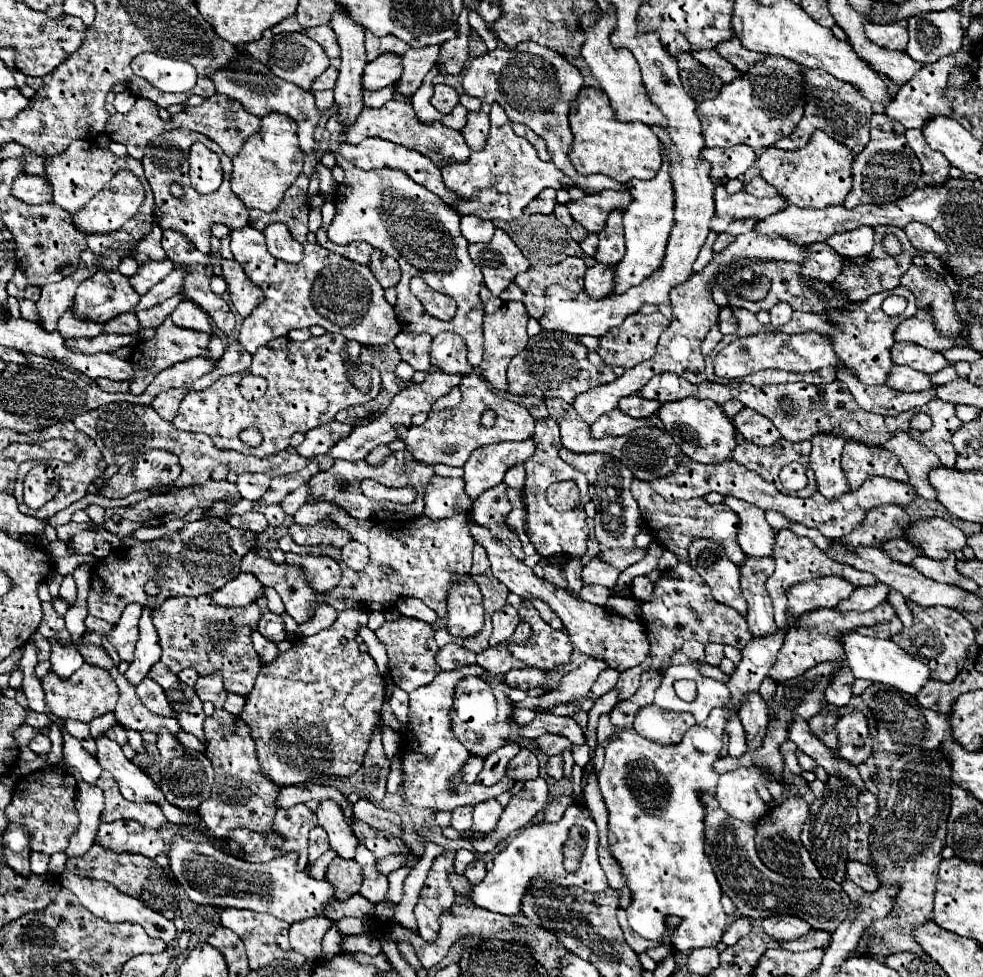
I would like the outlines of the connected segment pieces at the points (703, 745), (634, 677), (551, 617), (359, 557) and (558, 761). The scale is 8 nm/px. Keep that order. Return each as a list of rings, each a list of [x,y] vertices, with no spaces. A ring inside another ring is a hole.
[[[778,629],[768,637],[752,637],[746,643],[746,647],[742,649],[742,661],[736,665],[734,675],[726,683],[732,693],[732,701],[726,707],[714,709],[704,723],[698,723],[692,729],[688,729],[680,743],[660,745],[640,737],[634,729],[624,729],[616,733],[606,745],[606,759],[604,767],[600,769],[598,781],[604,803],[608,807],[608,829],[618,839],[610,847],[610,853],[620,865],[622,875],[626,879],[626,887],[630,889],[632,895],[632,903],[626,909],[628,923],[640,937],[660,945],[668,943],[676,953],[692,951],[698,947],[716,947],[726,929],[728,915],[724,913],[720,903],[722,889],[716,881],[716,875],[712,873],[708,857],[704,855],[704,805],[700,801],[700,795],[716,793],[718,773],[714,771],[712,763],[718,759],[722,751],[724,725],[728,723],[728,717],[732,717],[732,713],[740,711],[740,701],[744,701],[744,693],[758,691],[760,683],[764,681],[764,677],[768,675],[770,667],[776,661],[776,653],[784,643],[786,631],[788,629]],[[670,915],[682,917],[682,923],[674,929],[672,937],[666,939],[662,935],[666,929],[666,917]]]
[[[650,661],[638,665],[638,667],[632,667],[628,671],[622,671],[620,673],[620,681],[616,683],[616,689],[618,689],[618,699],[628,699],[636,693],[638,685],[640,685],[640,675],[650,667]]]
[[[532,601],[532,603],[534,603],[534,607],[540,611],[542,619],[544,619],[550,627],[554,627],[554,629],[562,629],[562,621],[556,617],[556,613],[554,613],[544,601]]]
[[[348,541],[348,545],[342,549],[342,559],[348,567],[360,571],[368,565],[368,547],[358,541]]]
[[[554,755],[548,759],[548,765],[546,765],[546,773],[552,777],[552,779],[562,779],[562,755]]]

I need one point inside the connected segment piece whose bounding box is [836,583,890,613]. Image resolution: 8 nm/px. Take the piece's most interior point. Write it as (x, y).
(864, 598)

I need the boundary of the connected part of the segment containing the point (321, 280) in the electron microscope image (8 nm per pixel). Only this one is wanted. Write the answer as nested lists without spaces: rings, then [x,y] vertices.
[[[254,227],[236,229],[236,231],[232,231],[230,237],[232,237],[230,247],[232,247],[234,259],[242,265],[246,275],[256,285],[260,285],[262,291],[266,293],[264,303],[250,317],[244,319],[240,329],[238,341],[248,353],[254,353],[258,347],[266,345],[268,341],[272,341],[276,337],[286,337],[290,329],[312,327],[312,325],[320,325],[328,333],[340,333],[346,337],[346,341],[358,341],[360,345],[366,345],[366,347],[368,345],[386,345],[400,333],[400,323],[396,321],[394,307],[390,303],[386,303],[382,287],[376,285],[376,279],[366,265],[356,265],[354,261],[346,261],[342,255],[330,253],[328,249],[320,247],[318,243],[304,243],[304,259],[298,265],[292,265],[286,261],[274,259],[266,249],[264,233],[256,231]]]

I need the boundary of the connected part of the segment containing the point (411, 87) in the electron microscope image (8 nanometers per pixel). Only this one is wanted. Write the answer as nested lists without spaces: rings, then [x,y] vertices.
[[[428,45],[428,47],[422,47],[422,49],[406,51],[402,55],[402,59],[404,59],[404,75],[396,83],[396,91],[402,93],[404,97],[414,95],[418,91],[418,87],[422,85],[426,73],[434,67],[438,55],[440,55],[438,45]]]

